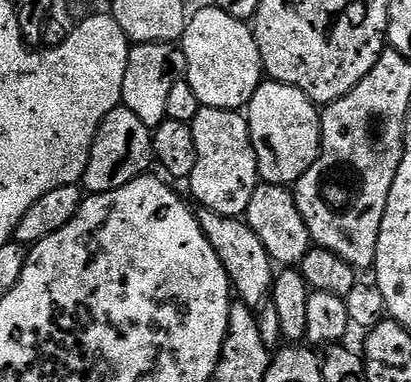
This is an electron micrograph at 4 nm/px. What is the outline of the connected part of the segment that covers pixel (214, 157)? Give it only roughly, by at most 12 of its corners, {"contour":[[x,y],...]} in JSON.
{"contour":[[202,107],[187,178],[201,209],[244,218],[259,184],[248,120]]}

